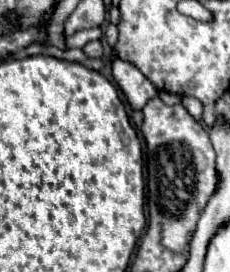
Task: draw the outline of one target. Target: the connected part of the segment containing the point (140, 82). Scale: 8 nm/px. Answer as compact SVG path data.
M116 58L112 62L112 74L132 110L142 110L148 100L158 96L158 88L154 88L154 84L130 62Z

